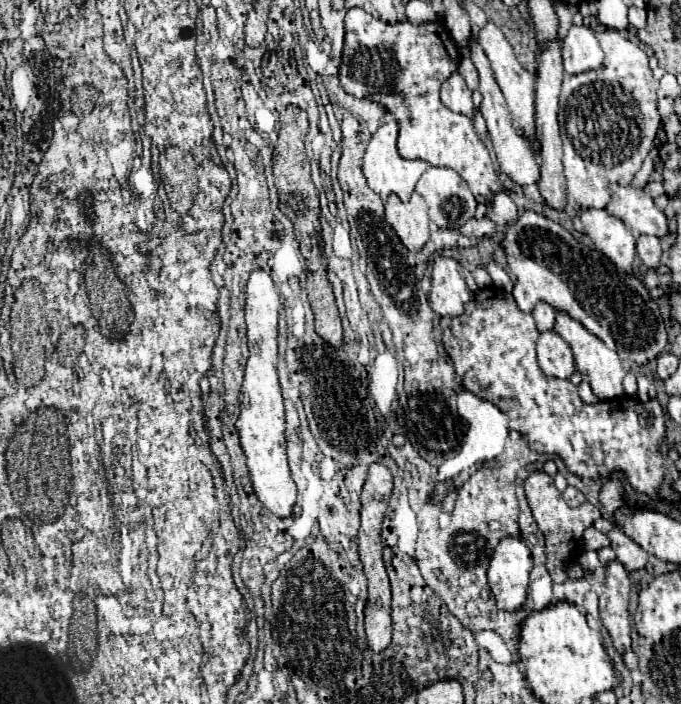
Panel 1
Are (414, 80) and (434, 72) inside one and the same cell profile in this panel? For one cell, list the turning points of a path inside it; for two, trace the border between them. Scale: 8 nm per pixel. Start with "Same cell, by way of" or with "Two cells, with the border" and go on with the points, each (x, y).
Same cell, by way of (421, 67)

